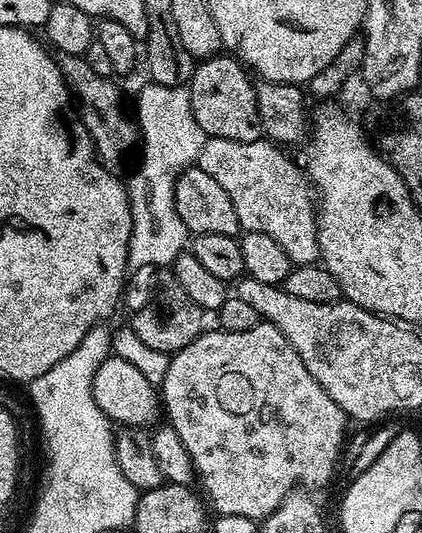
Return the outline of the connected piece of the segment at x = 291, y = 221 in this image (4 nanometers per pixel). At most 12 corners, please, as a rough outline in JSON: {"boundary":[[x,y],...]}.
{"boundary":[[209,136],[198,166],[244,232],[320,260],[305,169],[267,138]]}

